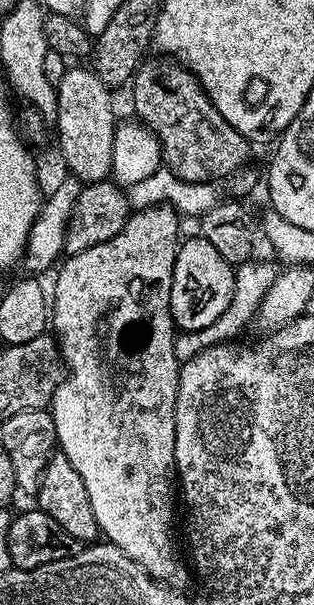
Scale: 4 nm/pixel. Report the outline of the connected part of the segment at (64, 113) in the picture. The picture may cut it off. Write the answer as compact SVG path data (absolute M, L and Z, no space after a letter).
M73 66L57 83L57 144L68 170L77 180L94 184L112 173L112 144L119 125L113 117L113 100L109 85L97 77L96 72L85 66Z

